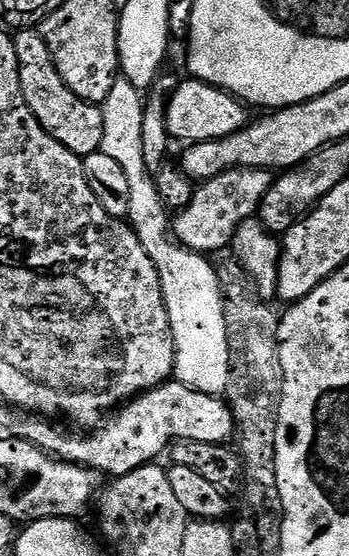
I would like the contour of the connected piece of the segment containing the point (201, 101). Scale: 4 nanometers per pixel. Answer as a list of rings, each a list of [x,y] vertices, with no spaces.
[[[185,78],[185,83],[166,99],[164,116],[168,134],[180,145],[218,141],[238,133],[250,122],[249,108],[234,95],[229,95],[221,87],[211,87],[201,79]]]

